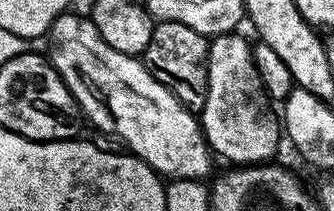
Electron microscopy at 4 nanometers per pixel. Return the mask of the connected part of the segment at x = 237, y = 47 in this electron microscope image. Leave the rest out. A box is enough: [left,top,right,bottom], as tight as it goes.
[198,34,282,164]

